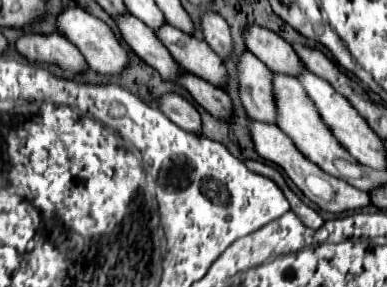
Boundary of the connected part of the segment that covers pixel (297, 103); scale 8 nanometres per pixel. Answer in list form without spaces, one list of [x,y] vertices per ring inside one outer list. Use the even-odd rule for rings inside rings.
[[[271,73],[271,81],[273,81],[273,97],[275,97],[275,107],[277,107],[277,119],[275,125],[287,135],[291,137],[291,141],[295,143],[295,147],[307,157],[311,159],[317,167],[321,167],[325,173],[339,177],[337,167],[335,167],[335,159],[347,159],[353,161],[353,157],[337,143],[337,139],[331,135],[331,131],[327,131],[327,127],[323,125],[323,121],[319,119],[319,113],[313,105],[313,101],[307,97],[307,93],[303,91],[301,83],[285,73]]]

